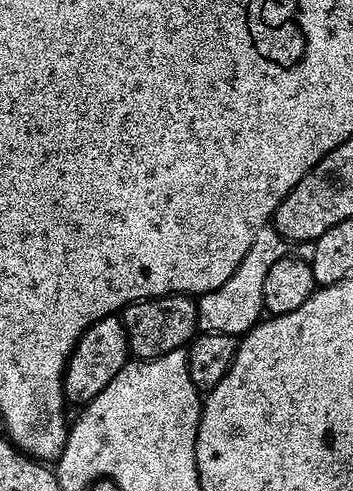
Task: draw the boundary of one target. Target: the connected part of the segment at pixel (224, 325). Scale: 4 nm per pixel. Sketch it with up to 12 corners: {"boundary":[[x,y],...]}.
{"boundary":[[255,234],[235,274],[196,297],[201,332],[240,338],[263,316],[263,282],[287,242]]}

